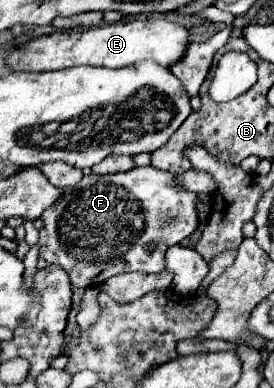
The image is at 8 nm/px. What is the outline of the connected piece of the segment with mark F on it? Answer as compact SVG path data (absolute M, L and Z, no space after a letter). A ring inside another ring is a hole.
M153 166L107 176L83 176L79 184L65 188L63 196L45 214L41 214L43 228L39 230L39 254L47 264L59 264L65 268L75 288L103 284L107 278L123 272L161 272L165 270L165 252L197 230L197 200L197 194L181 188L173 180L173 174L161 172ZM161 214L169 214L171 222L163 222L159 218Z

